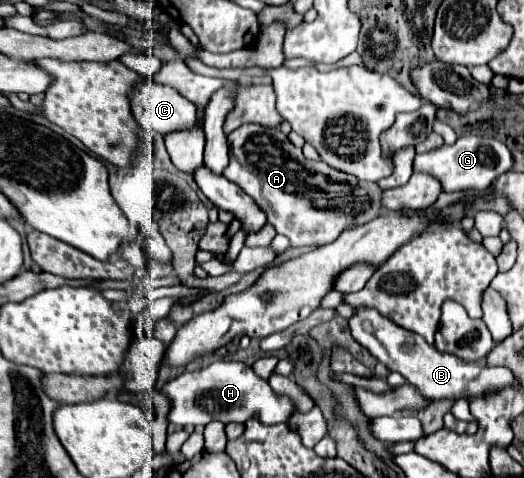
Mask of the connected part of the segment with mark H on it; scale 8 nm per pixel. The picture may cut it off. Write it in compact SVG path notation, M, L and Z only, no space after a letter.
M217 361L201 371L187 371L167 381L161 387L161 393L171 401L167 419L175 425L207 425L211 421L243 423L247 417L251 417L251 413L259 413L267 425L275 425L287 423L289 415L295 411L287 397L275 395L269 383L259 379L253 369L241 361Z

